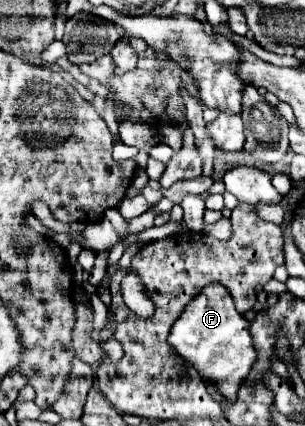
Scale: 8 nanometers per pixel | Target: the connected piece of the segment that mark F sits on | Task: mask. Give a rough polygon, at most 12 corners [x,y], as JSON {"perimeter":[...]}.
{"perimeter":[[222,284],[186,304],[168,344],[228,402],[256,360]]}

